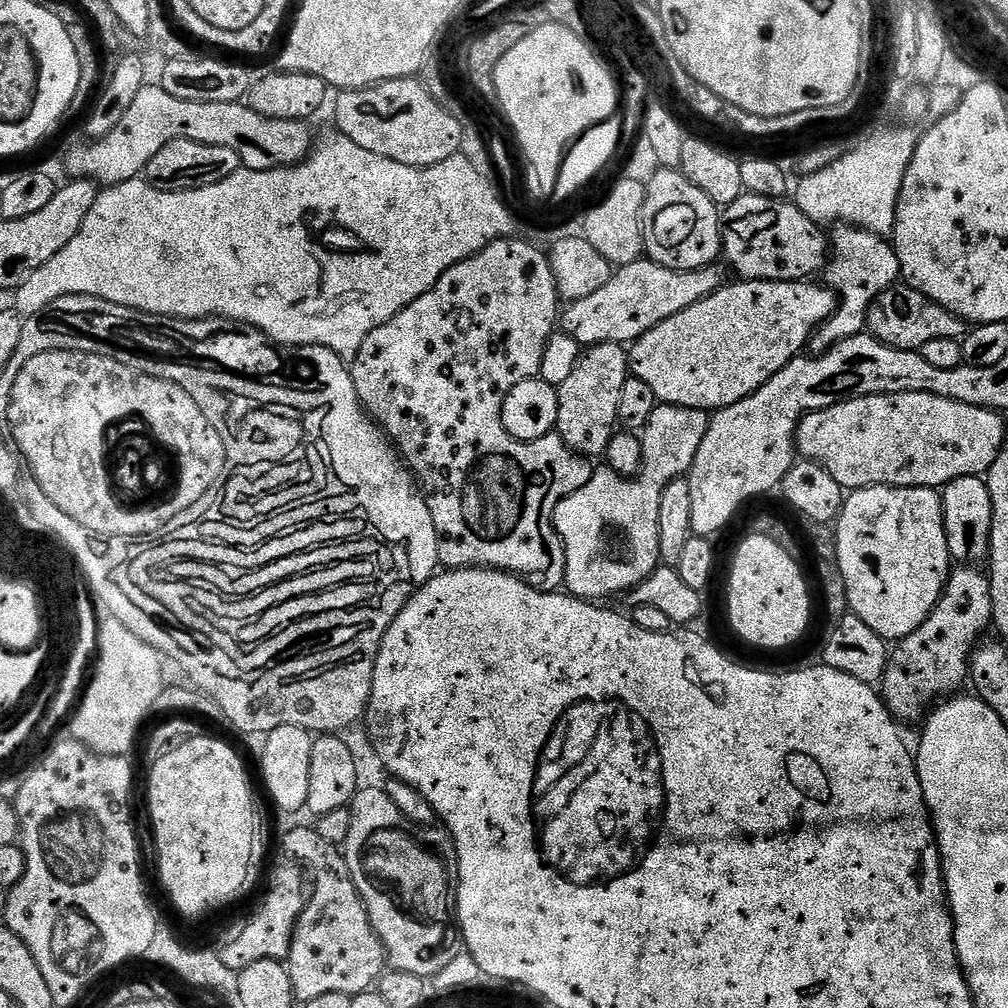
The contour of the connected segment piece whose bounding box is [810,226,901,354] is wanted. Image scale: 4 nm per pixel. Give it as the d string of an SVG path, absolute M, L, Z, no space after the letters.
M840 226L836 230L830 236L830 259L822 276L827 287L836 293L838 303L833 316L811 338L810 348L816 354L829 352L838 342L861 335L867 329L872 304L901 279L896 249L885 237L875 236L865 228Z

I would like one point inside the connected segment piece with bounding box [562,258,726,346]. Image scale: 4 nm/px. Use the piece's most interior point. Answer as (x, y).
(640, 295)

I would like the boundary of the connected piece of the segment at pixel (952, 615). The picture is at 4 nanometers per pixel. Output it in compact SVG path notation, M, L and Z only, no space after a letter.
M953 567L948 577L948 586L941 594L940 601L934 606L930 618L926 618L926 622L922 622L922 626L918 626L918 630L914 630L914 634L899 641L891 649L882 681L882 695L885 706L897 721L923 721L933 705L959 693L963 689L960 687L969 683L972 653L976 651L978 642L985 639L984 631L993 627L990 582L987 575L983 571L980 573L976 568L979 567Z

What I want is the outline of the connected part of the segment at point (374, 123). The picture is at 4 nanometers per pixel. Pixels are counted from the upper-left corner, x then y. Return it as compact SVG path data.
M419 79L387 80L381 84L372 84L369 88L349 88L341 91L336 100L336 125L346 138L358 142L362 150L402 162L415 168L429 168L461 151L460 143L466 140L460 120L445 105L439 104Z

